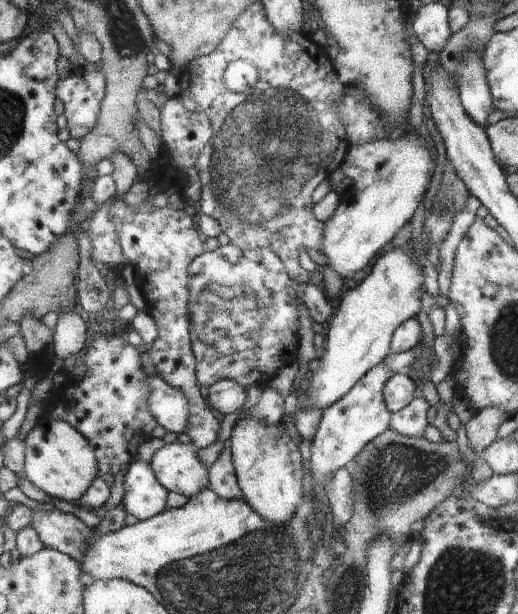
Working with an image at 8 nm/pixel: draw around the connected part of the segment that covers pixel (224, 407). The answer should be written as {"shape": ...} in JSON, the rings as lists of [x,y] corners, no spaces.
{"shape":[[[221,379],[208,390],[210,405],[221,415],[237,413],[247,403],[247,388],[236,381]]]}

